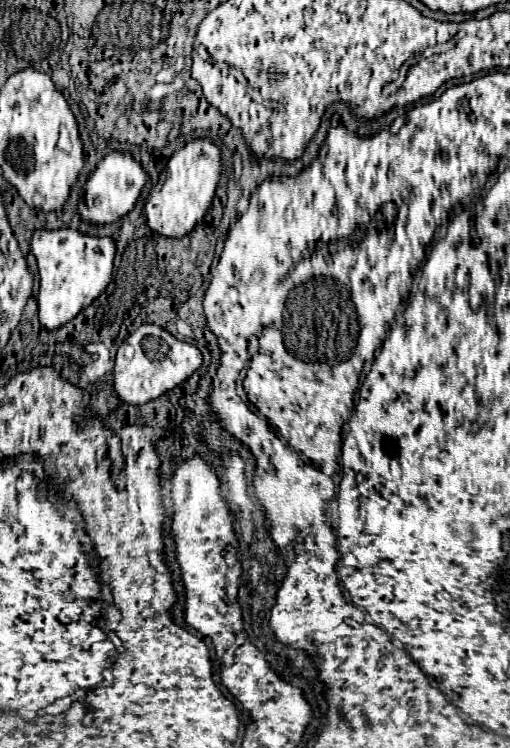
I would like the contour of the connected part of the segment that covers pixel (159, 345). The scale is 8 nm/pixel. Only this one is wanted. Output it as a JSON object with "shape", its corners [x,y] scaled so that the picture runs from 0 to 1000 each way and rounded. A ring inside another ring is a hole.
{"shape":[[[278,434],[235,461],[224,485],[224,520],[231,531],[255,541],[278,541],[361,512],[380,496],[388,496],[396,488],[396,472],[384,461],[349,456],[310,434]]]}

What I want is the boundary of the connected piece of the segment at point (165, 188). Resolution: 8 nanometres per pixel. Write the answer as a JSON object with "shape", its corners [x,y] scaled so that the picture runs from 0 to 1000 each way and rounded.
{"shape":[[[376,186],[353,202],[345,202],[325,226],[314,231],[310,247],[294,258],[294,269],[282,277],[286,298],[298,309],[310,309],[322,317],[361,317],[388,298],[400,295],[424,250],[431,242],[431,197],[412,186]]]}

